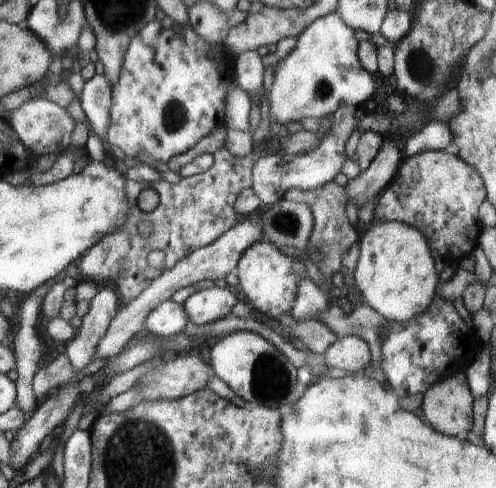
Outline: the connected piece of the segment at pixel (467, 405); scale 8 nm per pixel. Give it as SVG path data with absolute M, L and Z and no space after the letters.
M452 376L424 392L421 408L432 428L466 441L466 434L474 428L474 400L466 379Z

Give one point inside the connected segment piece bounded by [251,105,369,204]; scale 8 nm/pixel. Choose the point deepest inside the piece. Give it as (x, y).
(273, 175)

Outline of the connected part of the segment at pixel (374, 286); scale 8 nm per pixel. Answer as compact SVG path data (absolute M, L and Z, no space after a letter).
M374 220L365 231L361 232L360 237L360 256L354 265L354 280L357 292L361 292L365 304L390 323L403 323L426 312L436 296L440 281L424 233L402 222Z

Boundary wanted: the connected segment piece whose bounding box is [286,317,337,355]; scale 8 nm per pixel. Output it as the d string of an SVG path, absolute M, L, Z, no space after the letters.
M291 317L286 322L289 324L294 337L302 340L304 347L311 350L314 354L324 354L328 350L328 346L336 342L336 334L324 322L317 320L293 322Z

